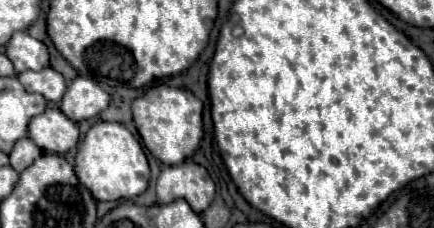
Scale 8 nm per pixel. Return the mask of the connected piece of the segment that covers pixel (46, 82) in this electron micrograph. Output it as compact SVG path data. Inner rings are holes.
M45 68L39 72L25 70L17 78L25 86L25 90L41 94L49 102L59 102L65 94L65 78L53 68Z

